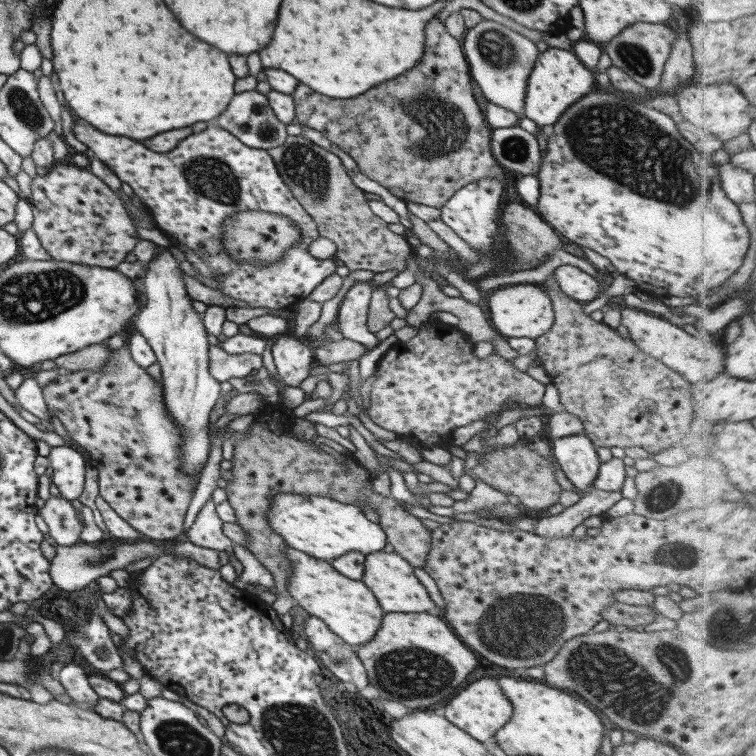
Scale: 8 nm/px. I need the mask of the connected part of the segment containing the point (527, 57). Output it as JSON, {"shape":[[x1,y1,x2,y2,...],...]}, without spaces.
{"shape":[[482,19,465,31,461,40,462,51,468,64,469,74,479,86,485,100,510,110,522,118,525,82,540,52,526,36,494,21]]}

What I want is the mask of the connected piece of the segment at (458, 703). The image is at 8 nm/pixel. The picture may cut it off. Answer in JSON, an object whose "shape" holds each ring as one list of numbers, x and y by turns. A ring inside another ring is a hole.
{"shape":[[480,678,471,682,457,692,455,696,443,706,443,716,457,728,466,732,480,743,489,740,507,722,511,716,511,703,501,692,493,678]]}

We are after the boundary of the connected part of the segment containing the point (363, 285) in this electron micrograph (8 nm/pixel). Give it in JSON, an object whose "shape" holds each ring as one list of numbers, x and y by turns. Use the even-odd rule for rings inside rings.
{"shape":[[356,281,339,301,334,328,343,339,357,342,365,348,363,354,379,344,373,333,366,328,368,302,373,286,369,282]]}

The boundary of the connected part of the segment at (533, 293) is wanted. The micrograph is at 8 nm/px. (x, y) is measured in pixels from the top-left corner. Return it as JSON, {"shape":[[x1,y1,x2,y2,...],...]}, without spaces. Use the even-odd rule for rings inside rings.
{"shape":[[523,283,498,289,487,298,489,320,503,338,535,339,545,335,554,322,551,299,539,284]]}

